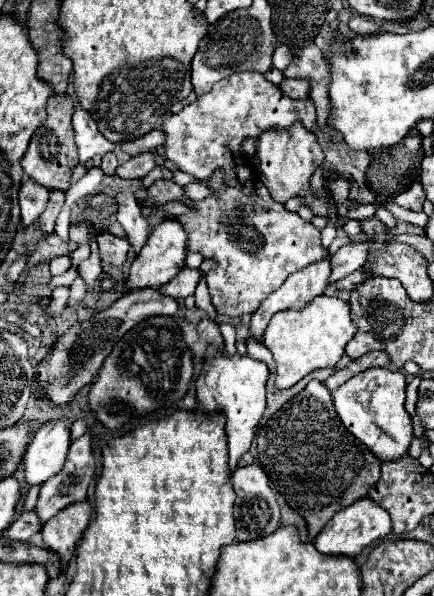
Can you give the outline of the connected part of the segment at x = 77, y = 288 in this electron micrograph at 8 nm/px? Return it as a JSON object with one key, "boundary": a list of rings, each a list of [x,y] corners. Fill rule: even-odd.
{"boundary":[[[77,277],[71,285],[71,299],[69,303],[77,303],[77,301],[83,301],[83,297],[87,294],[87,286],[81,277]]]}

